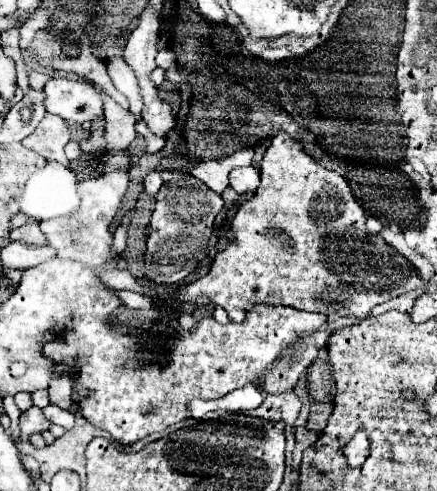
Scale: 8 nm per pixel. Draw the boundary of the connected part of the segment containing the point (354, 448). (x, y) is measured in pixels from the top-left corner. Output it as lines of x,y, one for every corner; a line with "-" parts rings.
358,431
344,447
344,457
346,457
346,465
350,469
356,469
360,467
366,459
368,459
368,453
370,453
370,441
366,439
366,433
364,431

